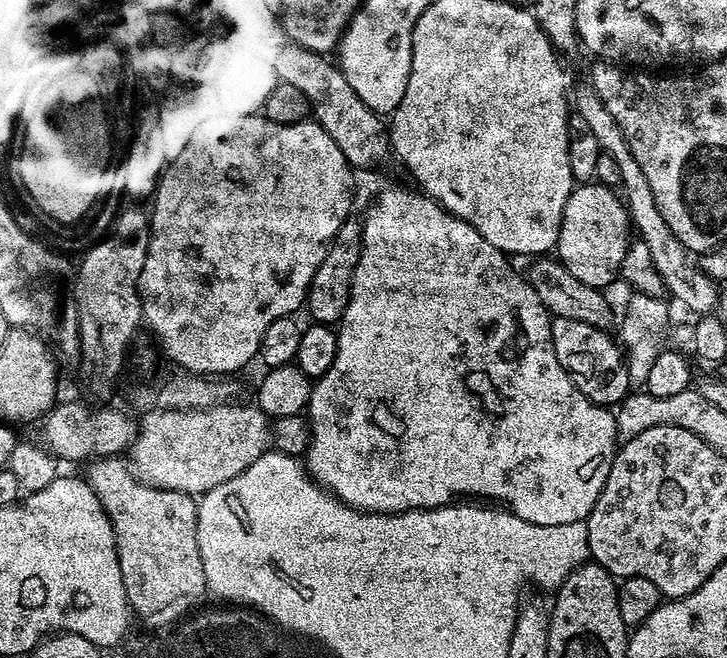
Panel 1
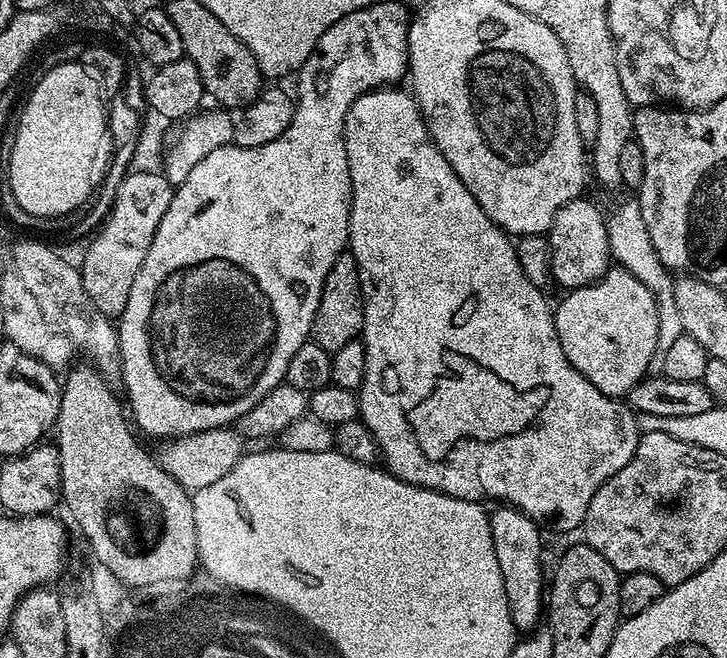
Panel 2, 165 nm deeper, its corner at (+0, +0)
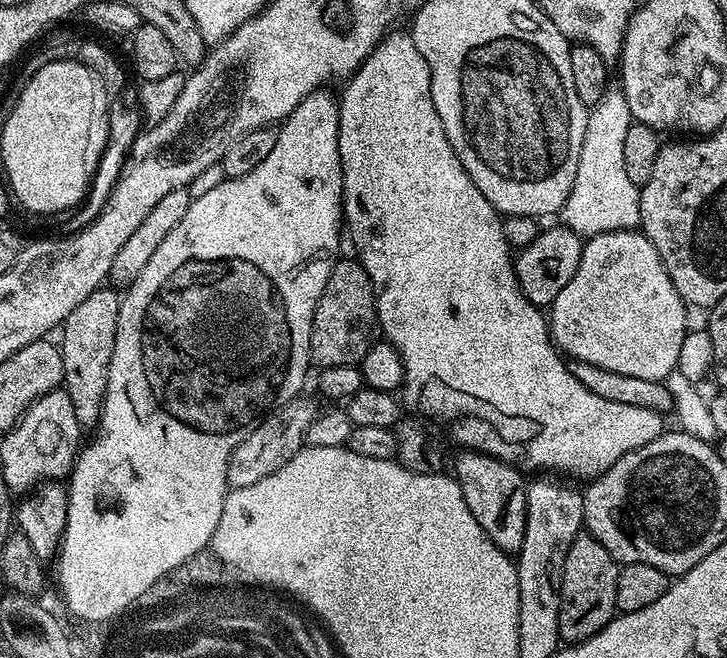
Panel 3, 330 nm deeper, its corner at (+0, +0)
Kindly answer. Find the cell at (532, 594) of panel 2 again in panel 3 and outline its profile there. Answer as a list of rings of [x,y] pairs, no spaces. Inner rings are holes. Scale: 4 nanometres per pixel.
[[[471,450],[461,451],[456,460],[454,479],[470,506],[470,514],[478,518],[478,526],[504,552],[515,554],[522,546],[526,534],[526,494],[528,484],[517,465],[507,464],[493,456]]]

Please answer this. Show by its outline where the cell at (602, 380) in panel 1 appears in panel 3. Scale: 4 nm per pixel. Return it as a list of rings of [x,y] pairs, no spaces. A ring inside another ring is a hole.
[[[627,228],[617,232],[603,232],[584,240],[582,258],[578,262],[578,270],[574,270],[574,278],[570,278],[570,282],[566,282],[566,286],[562,286],[562,294],[558,294],[558,298],[554,298],[554,302],[550,306],[550,331],[557,349],[573,361],[590,362],[590,366],[602,366],[602,370],[610,370],[614,374],[630,374],[630,378],[664,382],[671,372],[676,371],[678,353],[682,350],[682,338],[690,331],[687,311],[689,312],[689,309],[678,294],[674,282],[670,282],[670,274],[666,274],[666,266],[658,254],[658,250],[654,250],[650,238],[646,238],[643,231]]]

